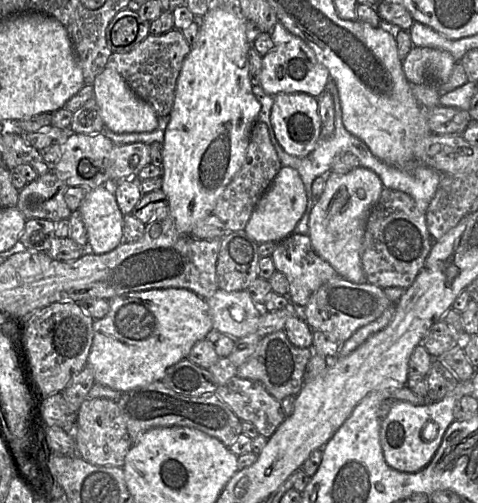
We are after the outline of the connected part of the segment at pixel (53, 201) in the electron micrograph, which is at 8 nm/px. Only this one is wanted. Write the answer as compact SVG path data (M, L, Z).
M51 169L19 191L16 207L26 219L40 218L53 222L68 219L72 211L65 202L67 188L65 182Z

